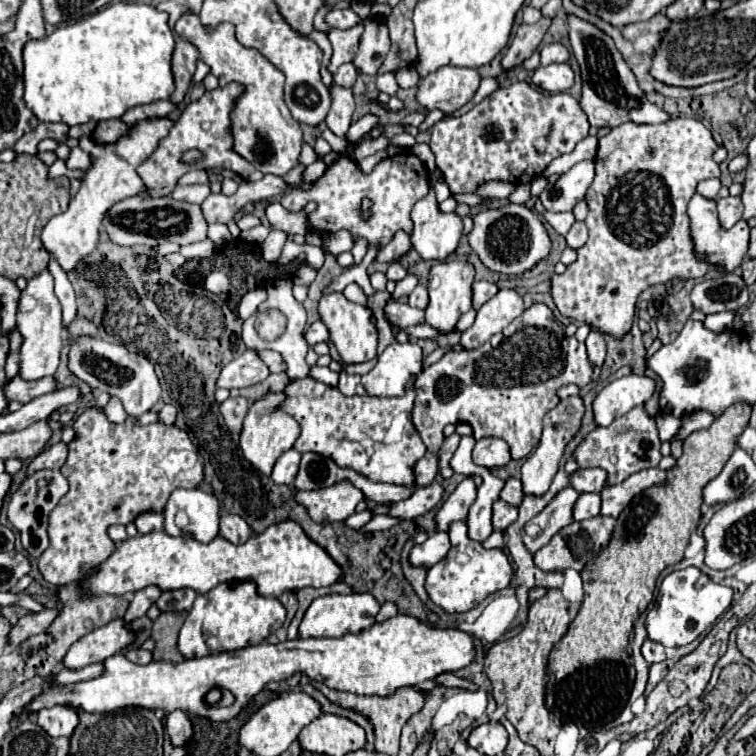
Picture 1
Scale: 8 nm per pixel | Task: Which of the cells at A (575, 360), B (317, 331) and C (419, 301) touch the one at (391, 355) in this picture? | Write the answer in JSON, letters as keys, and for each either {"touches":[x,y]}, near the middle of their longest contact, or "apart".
{"A":{"touches":[417,375]},"B":"apart","C":"apart"}

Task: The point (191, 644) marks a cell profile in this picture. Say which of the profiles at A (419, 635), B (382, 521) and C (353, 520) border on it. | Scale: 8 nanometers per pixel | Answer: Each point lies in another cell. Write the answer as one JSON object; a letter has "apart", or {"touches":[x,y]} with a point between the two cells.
{"A":{"touches":[225,650]},"B":"apart","C":"apart"}

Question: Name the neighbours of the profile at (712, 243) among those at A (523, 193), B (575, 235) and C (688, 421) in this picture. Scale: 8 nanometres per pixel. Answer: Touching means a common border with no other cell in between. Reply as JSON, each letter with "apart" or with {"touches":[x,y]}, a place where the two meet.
{"A":"apart","B":"apart","C":"apart"}

